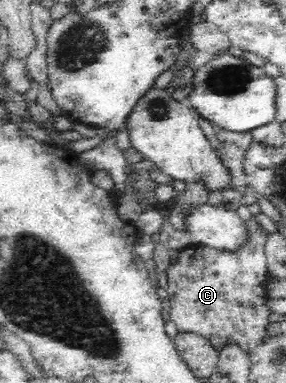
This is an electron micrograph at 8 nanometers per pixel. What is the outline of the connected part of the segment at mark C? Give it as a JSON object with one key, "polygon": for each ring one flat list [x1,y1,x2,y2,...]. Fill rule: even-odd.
{"polygon":[[252,216,248,221,248,241,235,252,220,251,205,245,193,245,180,250,176,261,166,270,166,291,170,302,168,318,176,324,178,332,193,332,204,336,218,351,225,344,238,344,243,350,250,351,259,346,267,334,269,315,267,307,267,263,264,246,269,235]]}

